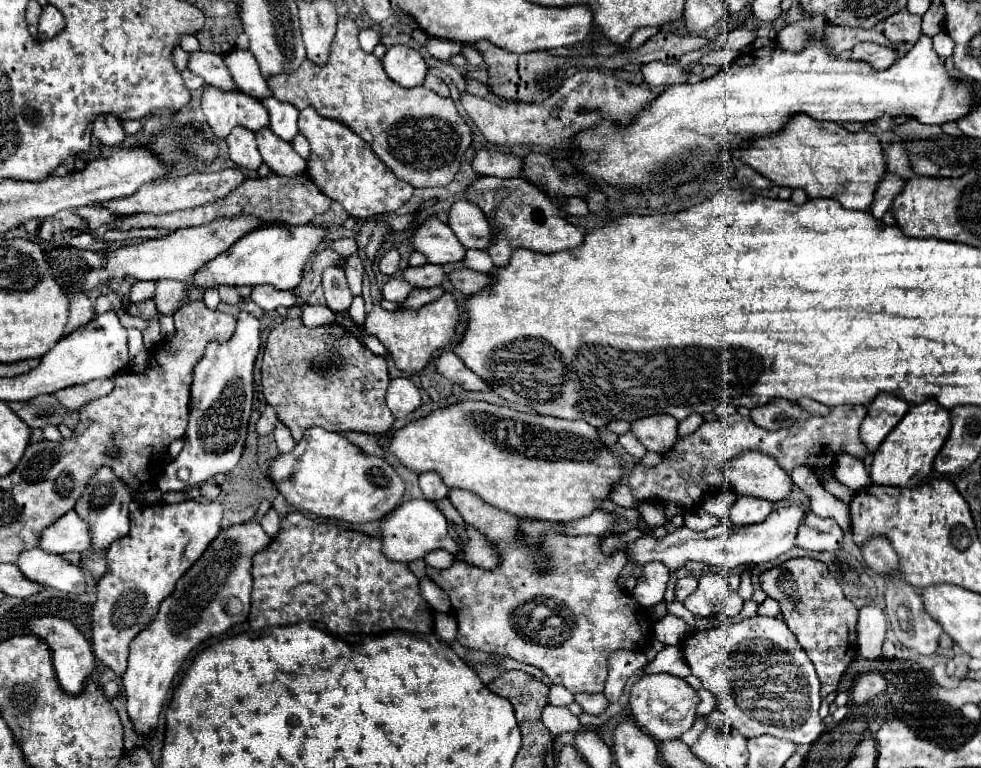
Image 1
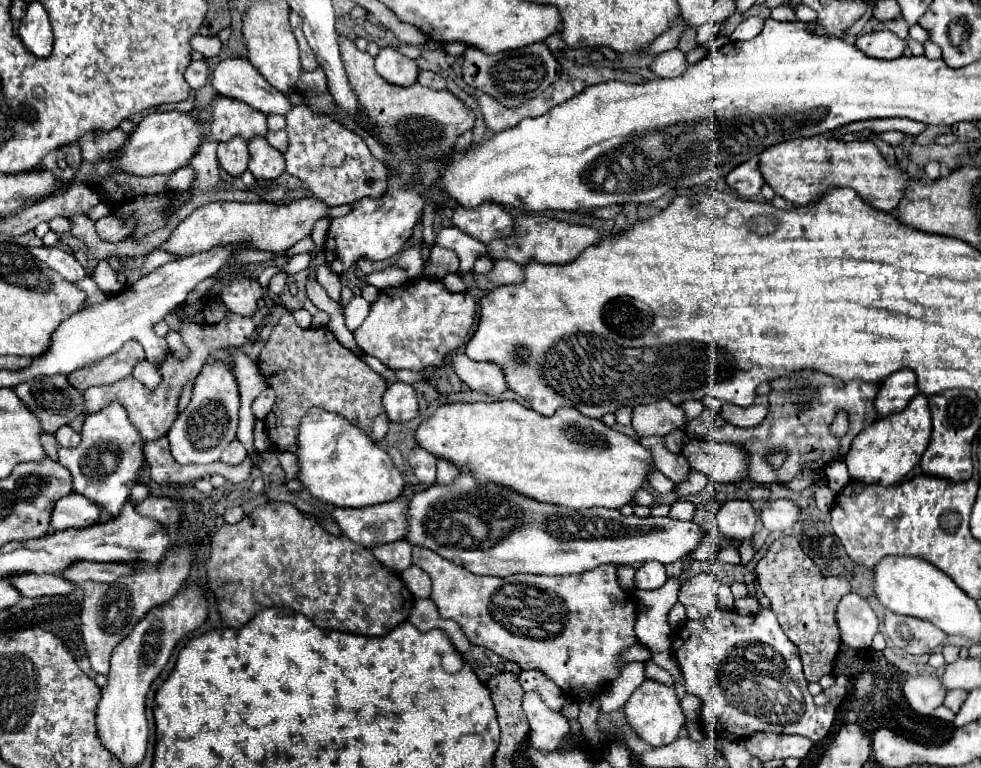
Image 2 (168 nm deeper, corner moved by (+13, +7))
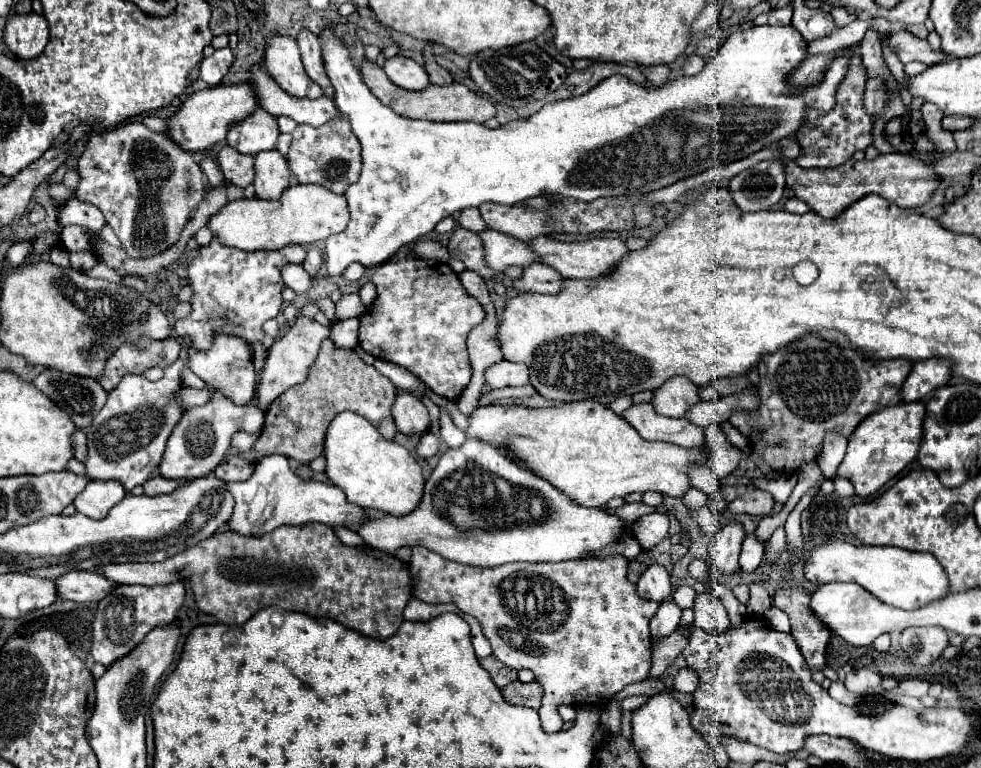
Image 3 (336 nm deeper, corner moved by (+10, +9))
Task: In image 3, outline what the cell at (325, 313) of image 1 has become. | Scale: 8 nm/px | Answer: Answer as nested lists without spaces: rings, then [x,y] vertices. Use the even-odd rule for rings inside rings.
[[[299,314],[297,320],[293,322],[293,326],[287,330],[285,336],[277,338],[275,344],[271,346],[269,350],[269,356],[267,356],[267,362],[263,366],[263,372],[261,372],[261,380],[259,380],[259,388],[257,388],[257,406],[265,412],[271,402],[275,398],[279,398],[285,390],[289,390],[291,386],[295,384],[301,384],[307,376],[307,370],[309,366],[315,362],[317,358],[317,352],[319,352],[319,346],[321,342],[329,338],[329,328]]]

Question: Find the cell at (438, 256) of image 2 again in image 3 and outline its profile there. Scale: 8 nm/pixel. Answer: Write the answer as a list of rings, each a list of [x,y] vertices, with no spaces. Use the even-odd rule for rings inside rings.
[[[457,228],[449,238],[447,250],[449,250],[451,258],[459,258],[469,270],[475,270],[479,276],[483,276],[483,278],[495,276],[493,270],[483,266],[485,264],[483,262],[483,246],[481,246],[481,240],[477,234]]]

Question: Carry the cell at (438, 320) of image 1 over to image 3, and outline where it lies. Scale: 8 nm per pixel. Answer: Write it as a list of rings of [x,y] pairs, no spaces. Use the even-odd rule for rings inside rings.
[[[409,246],[379,266],[371,282],[377,286],[377,298],[361,316],[359,346],[375,358],[407,368],[439,396],[459,398],[471,380],[467,334],[485,318],[481,304],[465,292],[447,264],[429,266],[417,260]]]

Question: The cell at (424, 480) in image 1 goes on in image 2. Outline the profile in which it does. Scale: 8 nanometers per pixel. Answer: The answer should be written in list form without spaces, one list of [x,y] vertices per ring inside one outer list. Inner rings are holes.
[[[414,446],[408,454],[408,462],[420,482],[424,482],[424,484],[436,482],[436,458],[428,450]]]

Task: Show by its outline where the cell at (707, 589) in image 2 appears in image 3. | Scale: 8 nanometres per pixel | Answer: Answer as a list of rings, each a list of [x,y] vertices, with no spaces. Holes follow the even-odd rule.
[[[709,592],[695,596],[693,612],[695,612],[695,626],[707,632],[723,634],[729,626],[729,618],[727,618],[727,610],[723,602]]]

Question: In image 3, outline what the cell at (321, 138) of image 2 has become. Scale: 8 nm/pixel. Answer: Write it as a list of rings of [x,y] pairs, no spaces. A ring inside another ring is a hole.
[[[339,116],[319,128],[299,124],[287,154],[289,168],[299,184],[319,184],[335,194],[345,194],[347,186],[351,186],[359,178],[363,164],[361,160],[363,158],[361,158],[359,140],[355,138],[345,116]]]

